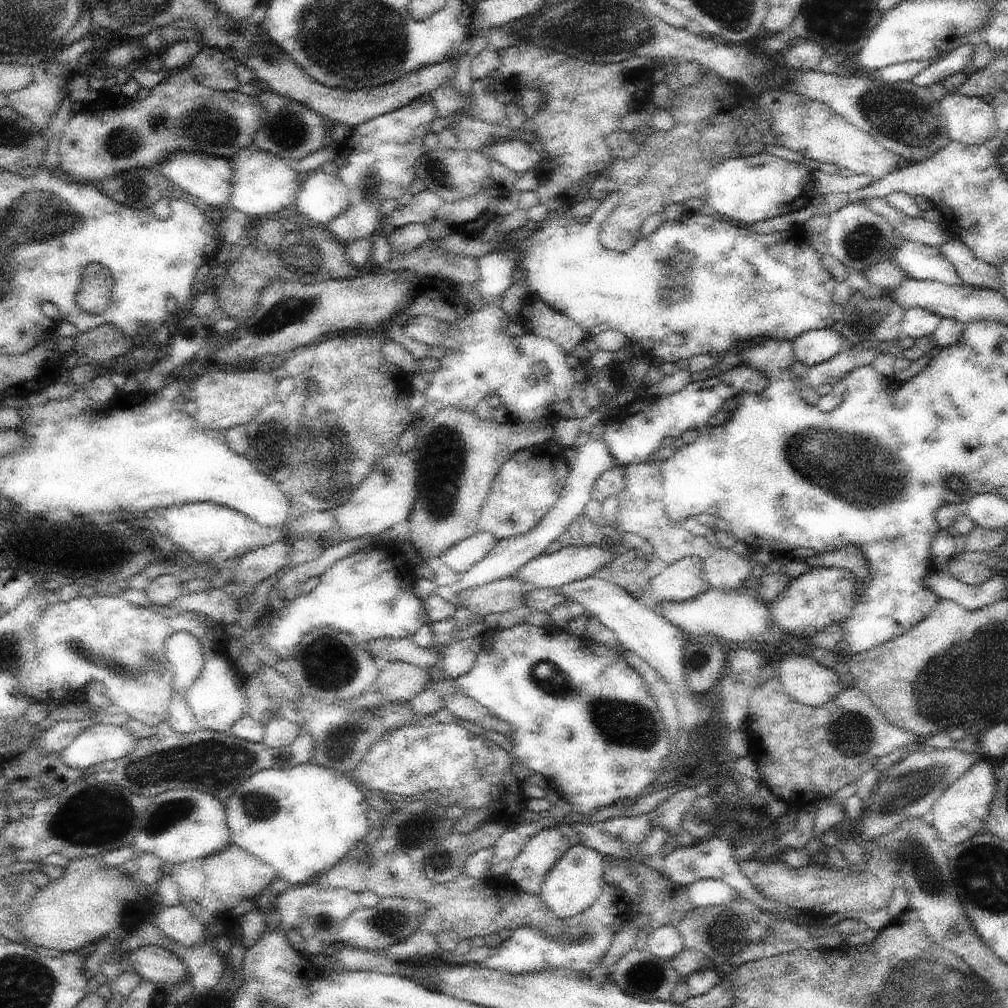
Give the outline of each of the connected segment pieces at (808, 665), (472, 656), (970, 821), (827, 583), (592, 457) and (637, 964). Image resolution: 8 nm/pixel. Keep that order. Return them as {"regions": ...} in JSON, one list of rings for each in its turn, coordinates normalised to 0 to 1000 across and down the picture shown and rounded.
{"regions":[[[[803,648],[780,651],[769,662],[780,688],[796,698],[816,700],[841,682],[833,675],[830,665],[815,661]]],[[[476,630],[464,635],[452,635],[448,640],[438,645],[436,660],[444,668],[444,671],[453,675],[466,667],[477,646]]],[[[970,754],[956,770],[952,770],[933,790],[933,793],[925,802],[925,820],[931,825],[931,830],[937,835],[953,837],[964,832],[964,829],[973,826],[978,822],[979,811],[982,808],[982,798],[988,789],[989,773],[984,760],[976,754]]],[[[809,558],[806,564],[792,573],[788,573],[778,587],[763,599],[768,621],[786,632],[806,633],[811,631],[827,617],[836,619],[842,614],[849,602],[852,585],[850,570],[840,564],[816,563]]],[[[578,433],[572,440],[571,445],[573,446],[573,453],[565,464],[564,474],[560,482],[555,498],[524,529],[506,535],[498,535],[478,556],[474,556],[462,567],[456,568],[454,576],[447,582],[452,588],[507,572],[518,562],[522,562],[524,558],[541,550],[544,542],[550,537],[564,533],[565,521],[578,510],[582,499],[588,495],[588,485],[591,476],[611,461],[603,442],[598,437],[587,438],[585,435]]],[[[631,940],[621,944],[609,956],[606,968],[605,972],[609,972],[609,976],[613,976],[625,988],[631,988],[635,992],[664,992],[673,975],[675,976],[677,973],[676,968],[667,960],[664,952],[652,950],[642,942],[635,944]]]]}

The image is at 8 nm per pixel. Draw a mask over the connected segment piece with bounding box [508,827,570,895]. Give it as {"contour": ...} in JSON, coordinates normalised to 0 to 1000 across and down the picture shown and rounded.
{"contour":[[[556,820],[541,821],[516,843],[504,870],[524,887],[536,888],[542,869],[565,841]]]}

